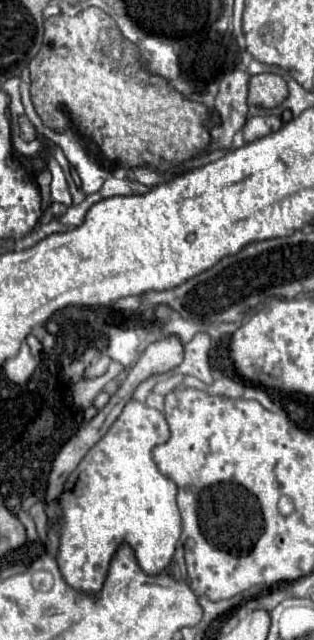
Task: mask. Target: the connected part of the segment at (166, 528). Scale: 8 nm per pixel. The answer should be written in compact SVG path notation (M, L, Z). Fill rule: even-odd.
M129 401L121 411L121 415L115 419L115 423L111 425L111 429L107 431L107 435L95 447L89 449L89 453L83 457L75 473L69 477L65 491L59 499L63 519L59 529L57 567L65 583L71 585L73 589L97 595L105 583L109 563L115 557L119 545L123 543L127 543L133 549L137 565L147 575L159 575L169 567L181 535L181 515L175 501L177 485L159 473L151 457L151 449L157 443L165 443L165 439L169 439L169 425L165 421L165 415L157 409L147 407L145 403Z

